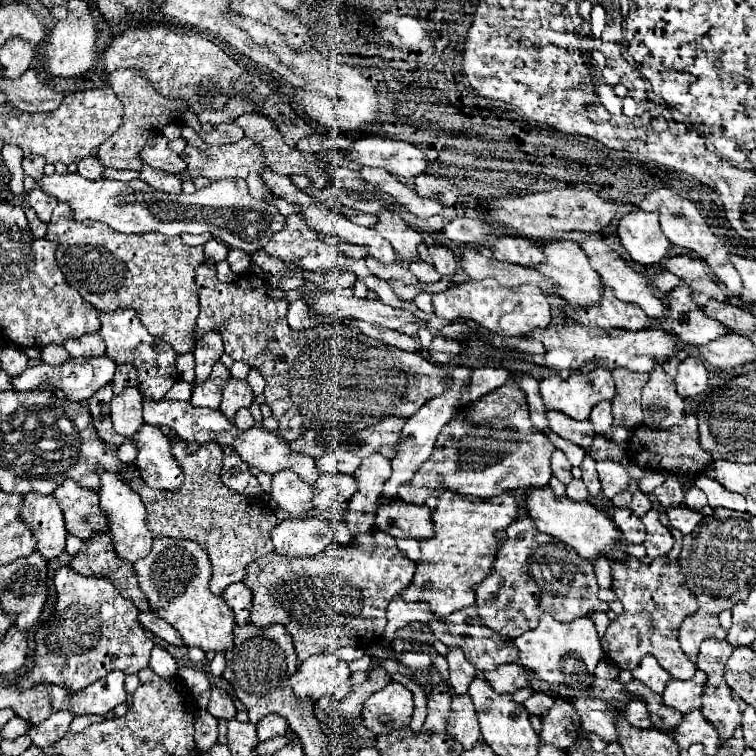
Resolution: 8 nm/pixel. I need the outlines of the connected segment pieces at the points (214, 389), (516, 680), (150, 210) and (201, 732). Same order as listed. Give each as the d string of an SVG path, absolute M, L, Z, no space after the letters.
M217 361L215 369L211 371L211 377L207 377L207 381L203 381L203 385L193 385L191 405L219 409L221 389L223 389L227 377L229 377L229 369L221 361Z
M507 663L479 675L485 677L497 693L515 693L521 687L529 687L529 671L519 663Z
M79 173L67 175L45 175L39 185L31 179L25 179L25 193L31 189L43 189L51 193L55 199L67 201L73 209L73 217L77 221L95 219L107 223L111 229L121 233L145 233L159 231L163 235L181 235L181 233L211 233L215 239L223 241L233 249L241 249L245 253L259 251L273 233L285 227L285 217L277 211L275 205L253 199L247 191L245 181L211 181L211 185L197 189L195 193L163 193L155 191L141 179L133 181L87 181Z
M201 711L195 719L195 743L199 751L209 751L217 743L217 719Z

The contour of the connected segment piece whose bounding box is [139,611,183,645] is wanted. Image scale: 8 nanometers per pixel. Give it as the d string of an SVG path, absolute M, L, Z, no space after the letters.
M151 611L139 613L139 623L147 631L157 635L159 639L163 639L163 641L167 641L171 645L183 645L183 637L179 637L179 633L175 633L175 629L167 621L163 621L161 617L155 617L155 613L151 613Z

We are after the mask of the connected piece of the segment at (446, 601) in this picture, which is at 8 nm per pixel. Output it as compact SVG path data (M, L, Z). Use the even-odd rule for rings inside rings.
M447 491L439 497L437 509L433 511L431 517L435 521L435 537L421 541L421 561L419 561L419 567L415 571L411 585L403 591L403 599L405 601L427 601L431 605L431 611L437 615L437 619L445 619L453 611L459 611L467 605L475 605L473 585L479 585L491 573L499 545L501 545L501 537L497 537L497 533L507 529L507 525L511 525L519 517L519 505L517 505L513 491L499 493L491 497L491 501L483 501L477 497L459 497L459 493ZM427 581L431 583L431 589L423 591L423 583Z

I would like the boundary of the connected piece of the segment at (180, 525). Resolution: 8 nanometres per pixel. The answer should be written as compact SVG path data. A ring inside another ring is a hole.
M173 437L171 439L171 453L175 455L177 463L181 465L183 473L185 473L185 481L181 485L181 489L177 489L175 493L171 491L163 491L163 489L151 489L149 485L143 483L141 477L135 477L131 479L129 487L139 493L145 509L147 509L147 527L149 531L153 533L153 537L175 537L175 539L191 539L195 543L199 543L207 555L209 555L209 561L213 565L213 577L211 577L211 583L209 583L209 589L213 595L221 595L225 591L227 585L231 583L239 583L243 581L245 573L247 573L247 565L253 563L255 559L267 555L273 551L273 543L271 543L271 529L275 525L279 525L279 519L277 515L261 501L261 499L255 499L255 497L245 497L241 493L235 493L231 491L229 487L223 485L221 481L221 459L223 459L223 453L221 453L221 445L215 445L215 443L207 443L203 445L197 453L189 455L185 449L183 449L183 441L179 437Z

